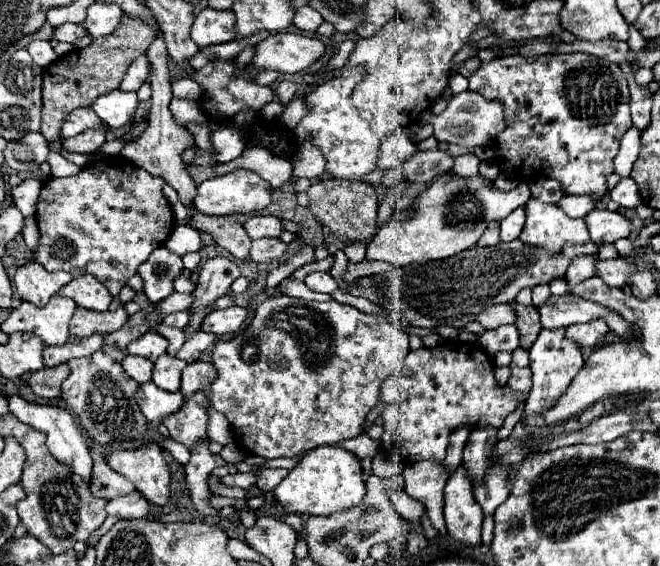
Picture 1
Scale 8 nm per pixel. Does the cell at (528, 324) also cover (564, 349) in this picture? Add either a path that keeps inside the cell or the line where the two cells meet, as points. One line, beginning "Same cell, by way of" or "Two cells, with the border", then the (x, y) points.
Two cells, with the border (529, 351), (529, 349), (532, 347), (532, 344), (534, 344), (534, 342), (537, 340), (540, 330), (543, 329)

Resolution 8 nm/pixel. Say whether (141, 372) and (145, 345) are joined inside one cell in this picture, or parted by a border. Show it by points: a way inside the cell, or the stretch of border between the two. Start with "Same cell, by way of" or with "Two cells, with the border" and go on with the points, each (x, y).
Two cells, with the border (125, 353), (133, 354), (136, 356), (143, 356), (144, 358), (148, 358), (148, 360), (151, 360), (154, 363)

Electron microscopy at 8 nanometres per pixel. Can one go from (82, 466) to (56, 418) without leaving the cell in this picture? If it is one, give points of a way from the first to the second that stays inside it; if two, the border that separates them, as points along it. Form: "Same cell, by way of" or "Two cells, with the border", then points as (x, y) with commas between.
Same cell, by way of (74, 441)

